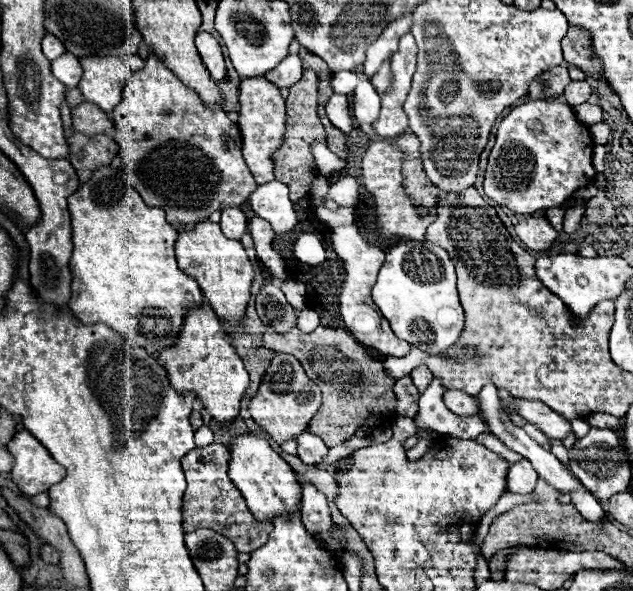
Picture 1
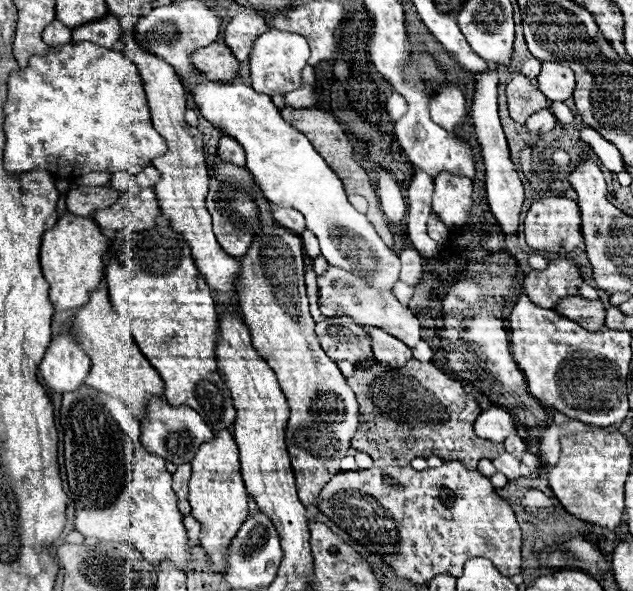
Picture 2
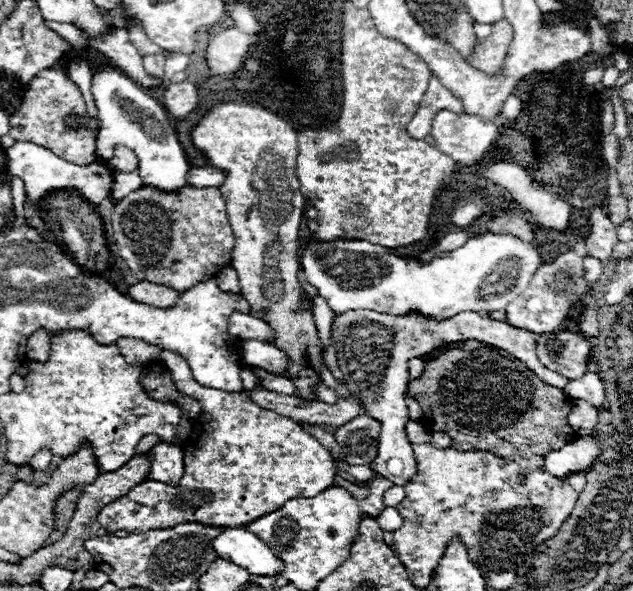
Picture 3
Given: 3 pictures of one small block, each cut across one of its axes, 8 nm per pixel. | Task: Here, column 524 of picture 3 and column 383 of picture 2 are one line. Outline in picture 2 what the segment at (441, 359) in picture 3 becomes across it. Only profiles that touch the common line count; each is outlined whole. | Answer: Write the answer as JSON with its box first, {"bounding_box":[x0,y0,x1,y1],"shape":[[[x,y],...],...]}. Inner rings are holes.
{"bounding_box":[348,358,504,468],"shape":[[[412,358],[400,370],[384,364],[360,366],[348,378],[348,384],[360,404],[360,428],[350,444],[354,450],[370,454],[378,468],[408,466],[414,458],[430,456],[438,456],[444,462],[458,460],[466,468],[476,468],[482,458],[494,460],[504,452],[504,444],[494,444],[474,434],[474,422],[482,412],[474,396],[430,362]]]}

